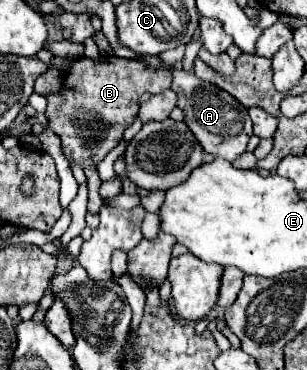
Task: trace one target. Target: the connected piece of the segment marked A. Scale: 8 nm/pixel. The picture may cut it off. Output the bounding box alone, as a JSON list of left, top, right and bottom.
[169,67,253,161]

